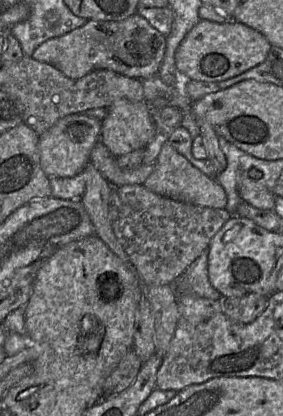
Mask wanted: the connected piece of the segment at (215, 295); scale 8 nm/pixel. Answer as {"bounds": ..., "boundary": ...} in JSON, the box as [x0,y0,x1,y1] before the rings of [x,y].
{"bounds":[173,247,223,301],"boundary":[[[208,247],[176,278],[173,285],[176,294],[192,293],[196,296],[223,301],[223,297],[208,278]]]}

